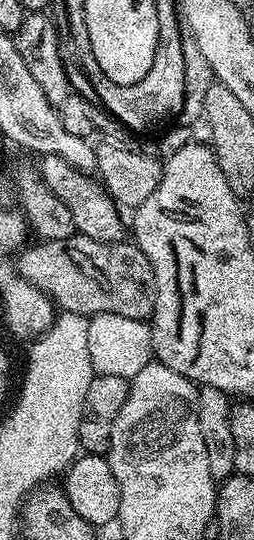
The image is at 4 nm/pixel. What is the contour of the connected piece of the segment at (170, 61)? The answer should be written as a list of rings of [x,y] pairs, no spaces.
[[[180,17],[169,21],[169,33],[158,27],[158,47],[154,51],[154,63],[150,63],[150,71],[146,71],[146,75],[142,75],[142,79],[138,79],[138,83],[133,85],[110,83],[110,79],[102,75],[92,52],[80,55],[78,62],[80,62],[80,69],[84,72],[85,79],[92,84],[93,91],[91,92],[95,100],[105,110],[108,108],[126,128],[144,129],[147,125],[170,116],[171,113],[179,114],[184,106],[186,62],[183,58],[183,41],[185,38],[186,33],[182,28]]]

